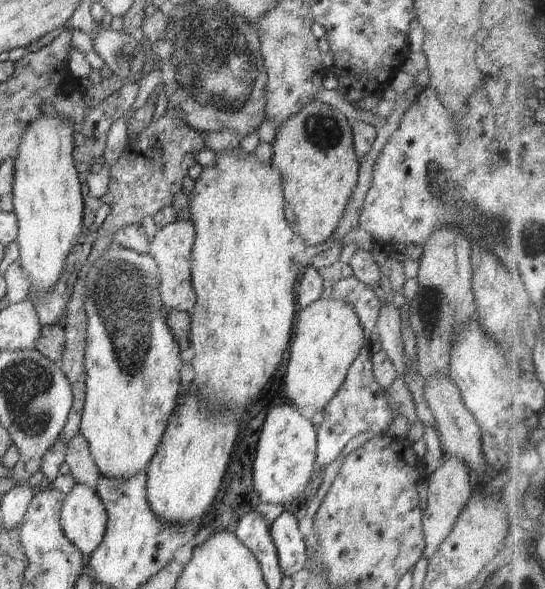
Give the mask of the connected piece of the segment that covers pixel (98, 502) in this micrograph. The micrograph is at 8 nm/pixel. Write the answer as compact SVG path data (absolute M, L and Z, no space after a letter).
M75 484L65 495L60 523L82 555L90 555L100 545L106 522L107 513L100 496L87 485Z

